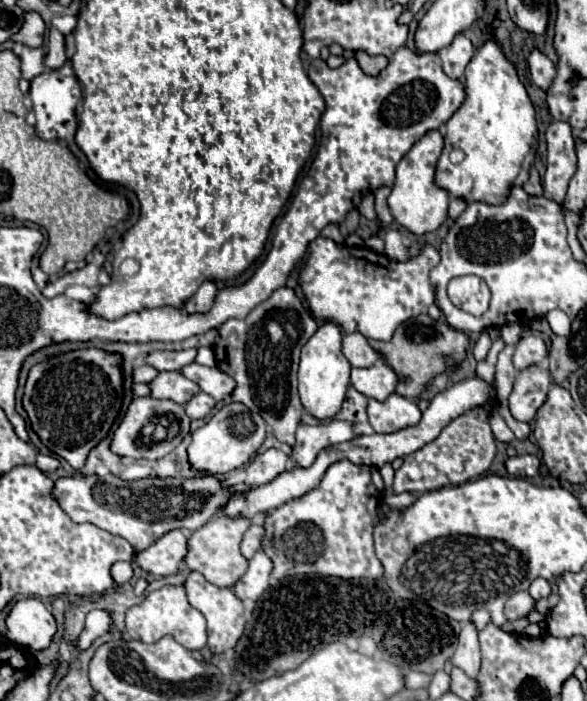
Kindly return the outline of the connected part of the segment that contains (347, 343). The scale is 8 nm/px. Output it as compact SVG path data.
M359 332L343 336L343 354L345 354L345 358L349 360L349 364L353 368L369 368L375 362L383 360L383 354L373 350L369 346L367 338Z

